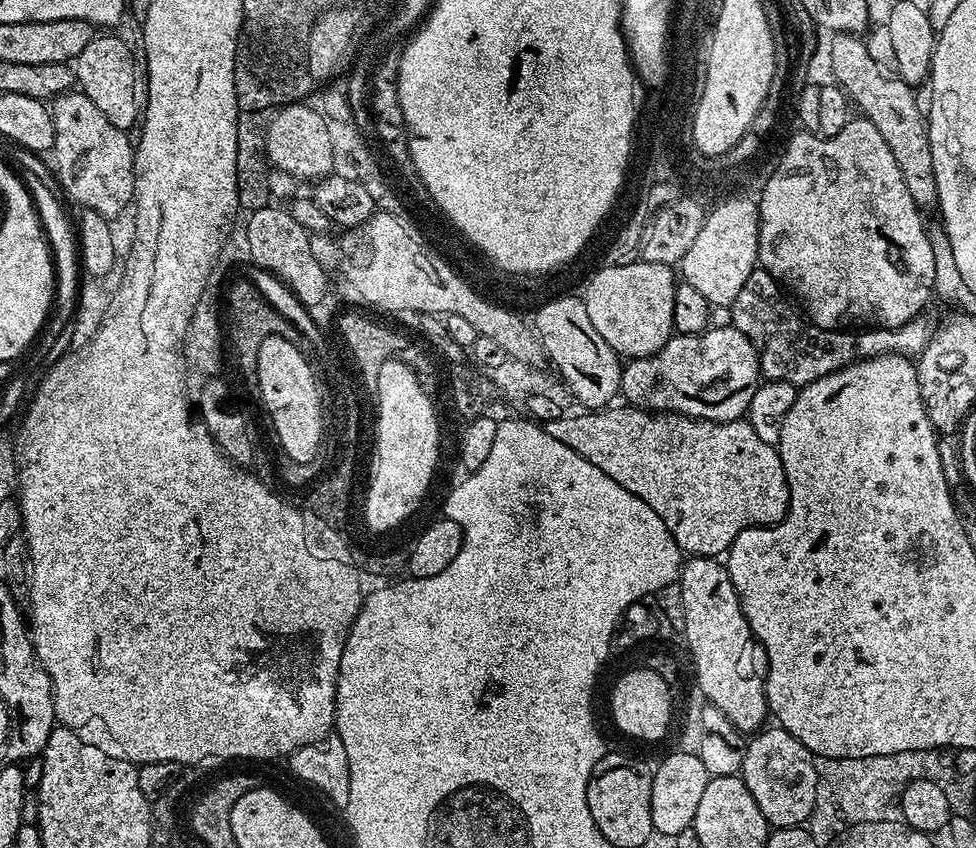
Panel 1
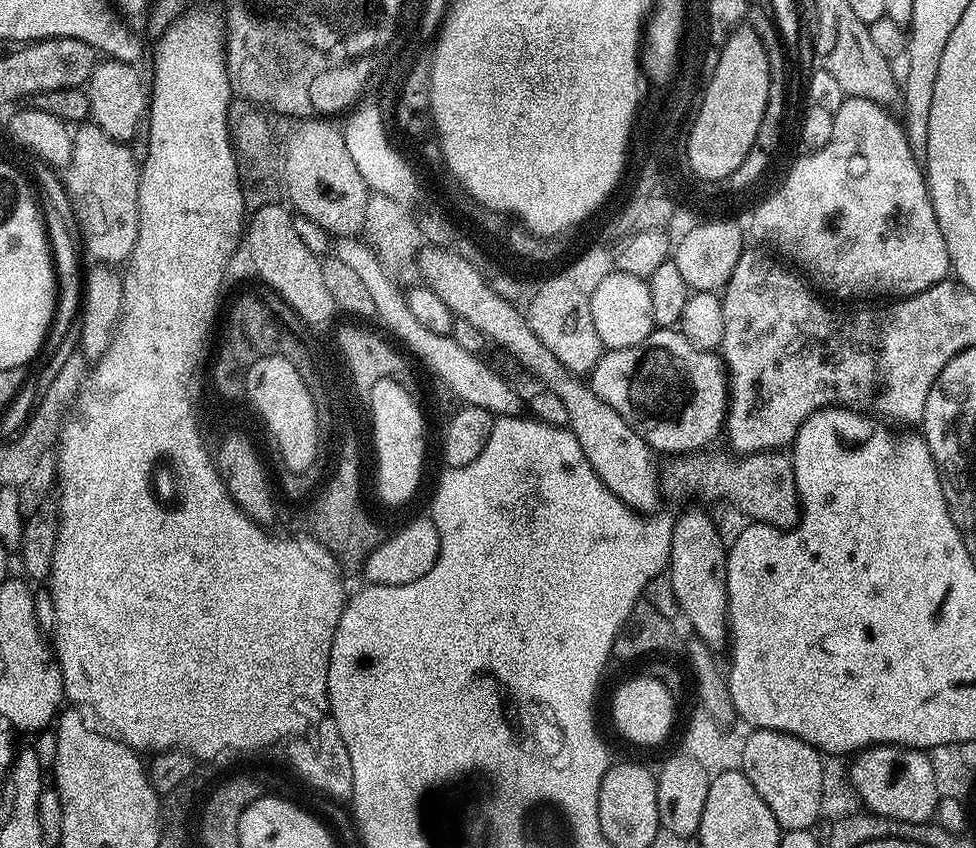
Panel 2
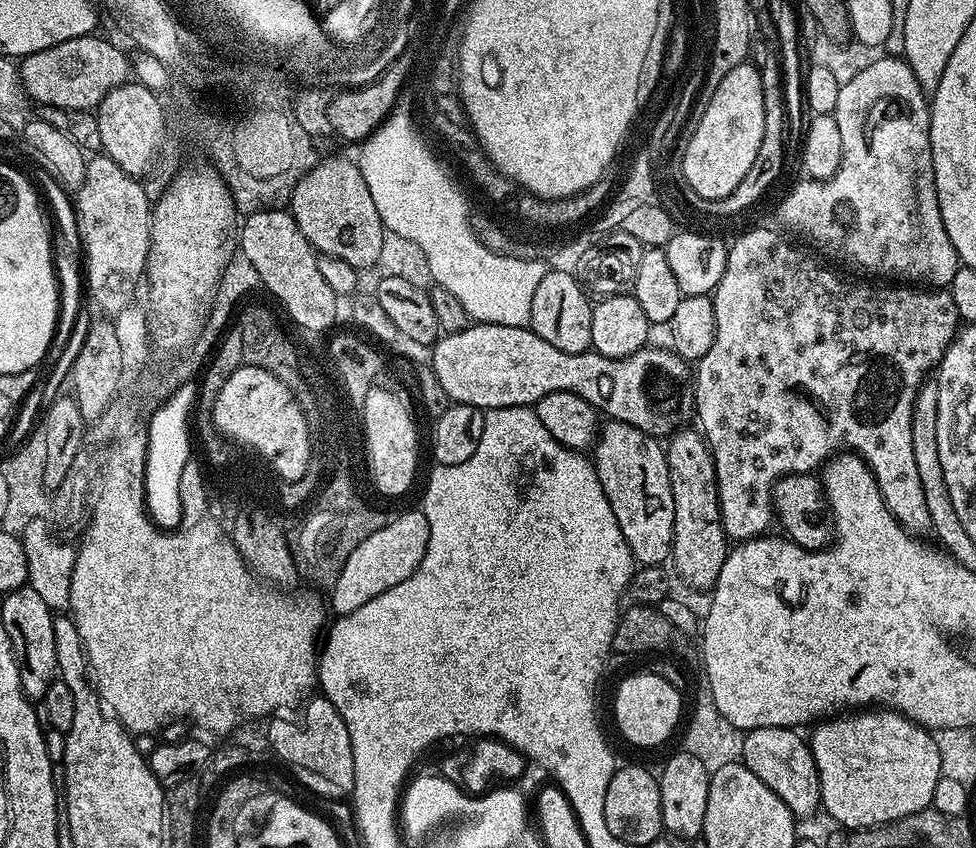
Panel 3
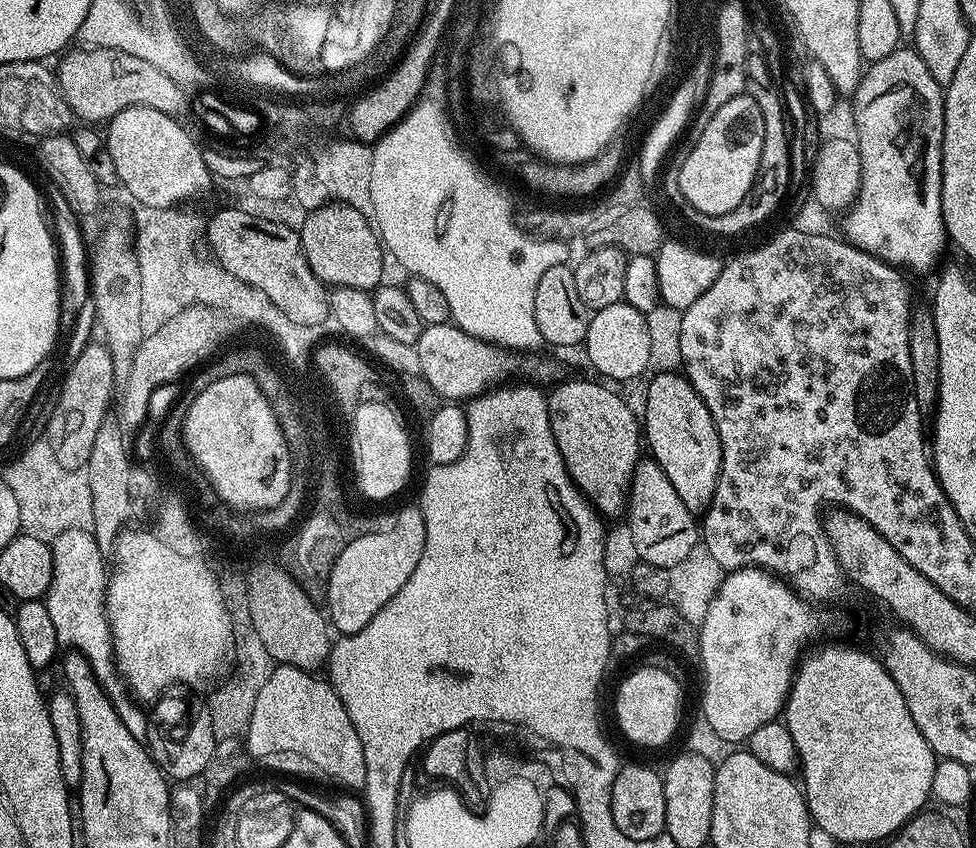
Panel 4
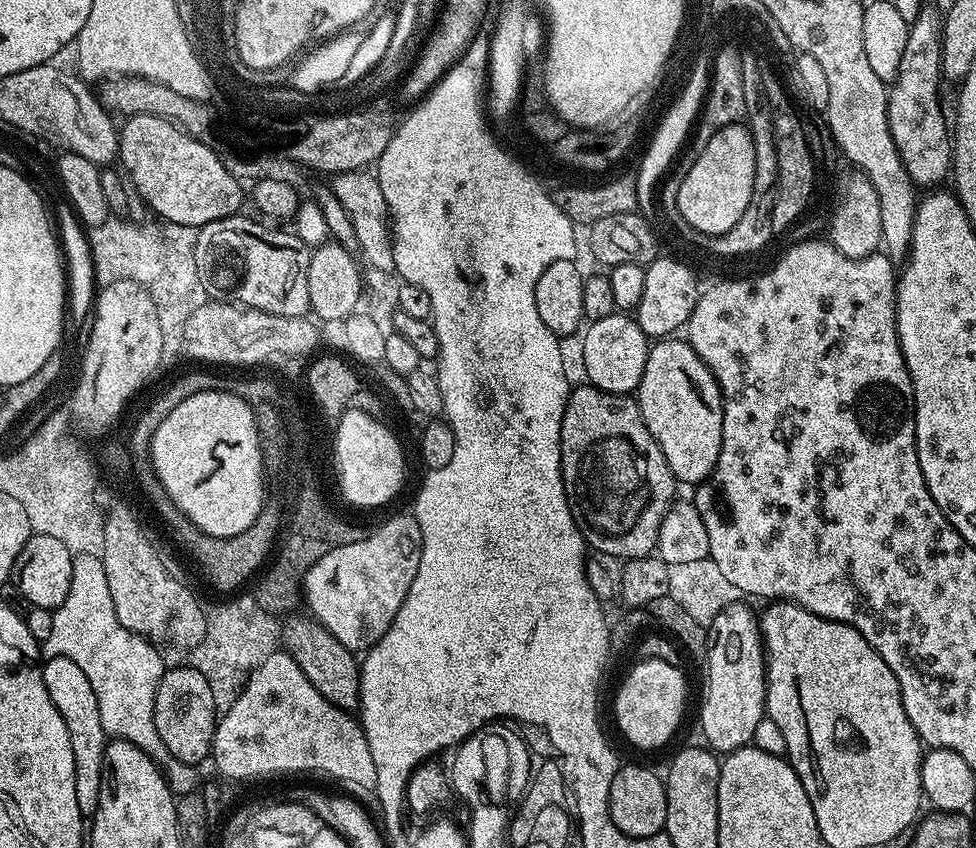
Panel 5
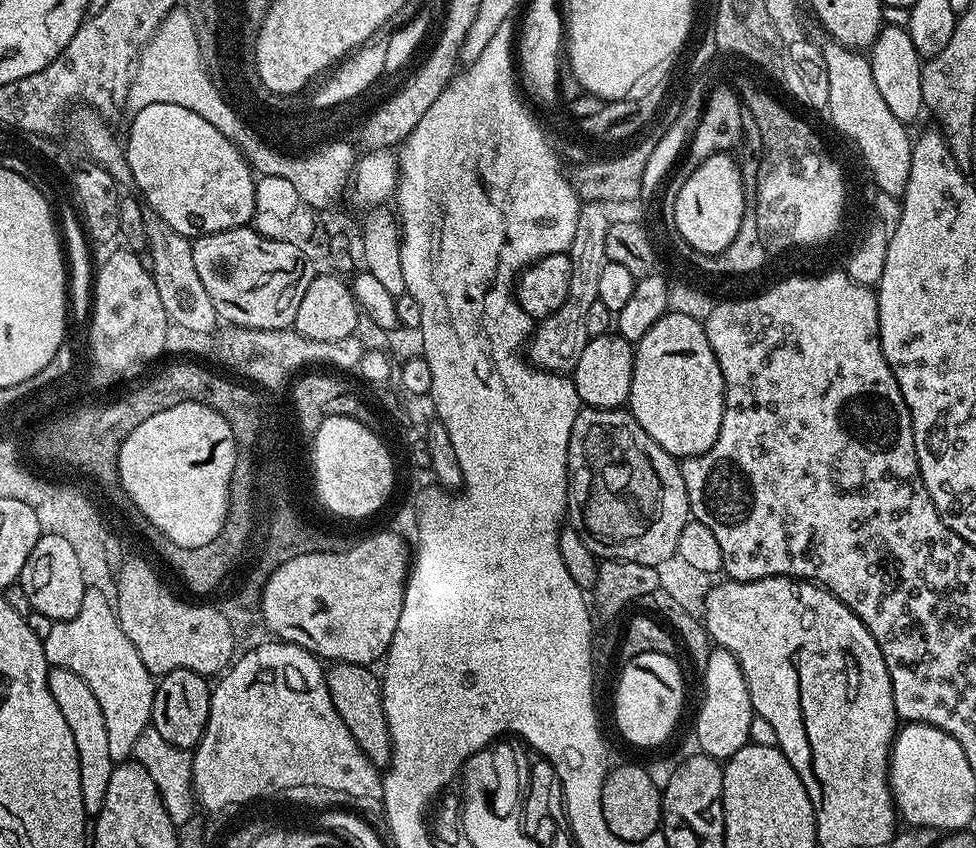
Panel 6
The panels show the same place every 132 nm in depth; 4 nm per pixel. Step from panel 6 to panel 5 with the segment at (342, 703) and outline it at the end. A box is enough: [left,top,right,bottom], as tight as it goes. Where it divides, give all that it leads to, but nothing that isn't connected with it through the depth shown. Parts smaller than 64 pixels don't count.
[282,615,360,710]

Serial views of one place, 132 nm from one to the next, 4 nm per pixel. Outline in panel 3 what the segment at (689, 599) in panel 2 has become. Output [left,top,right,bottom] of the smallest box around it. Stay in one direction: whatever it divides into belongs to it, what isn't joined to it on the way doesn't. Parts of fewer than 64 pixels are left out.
[666,426,730,590]

